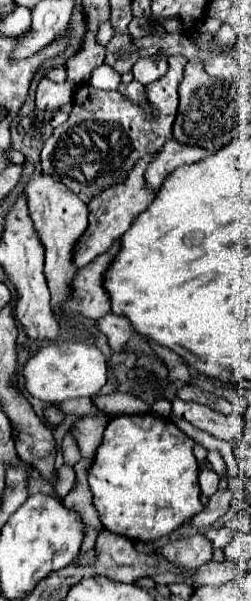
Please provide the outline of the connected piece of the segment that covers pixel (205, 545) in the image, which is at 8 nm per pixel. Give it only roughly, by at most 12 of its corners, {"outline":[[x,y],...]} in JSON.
{"outline":[[204,534],[176,540],[158,550],[166,560],[198,568],[212,560]]}

